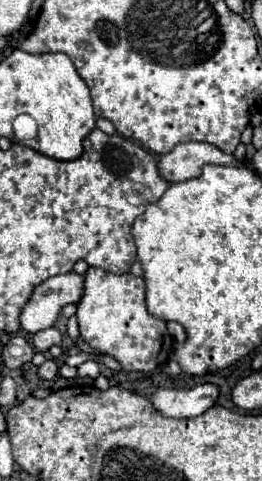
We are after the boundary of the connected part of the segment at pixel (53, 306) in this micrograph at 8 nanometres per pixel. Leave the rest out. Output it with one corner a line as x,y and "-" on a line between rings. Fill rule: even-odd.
76,272
58,274
34,288
32,298
26,302
20,324
22,330
36,334
38,330
54,326
60,310
66,304
78,304
84,292
84,276

